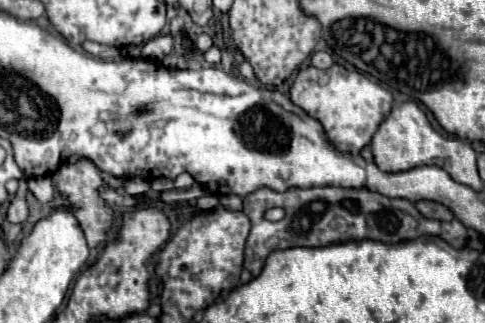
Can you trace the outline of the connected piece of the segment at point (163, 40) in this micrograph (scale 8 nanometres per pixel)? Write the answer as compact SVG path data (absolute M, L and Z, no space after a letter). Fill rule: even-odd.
M159 35L141 47L141 59L151 63L161 63L171 53L171 47L173 39L169 35Z

